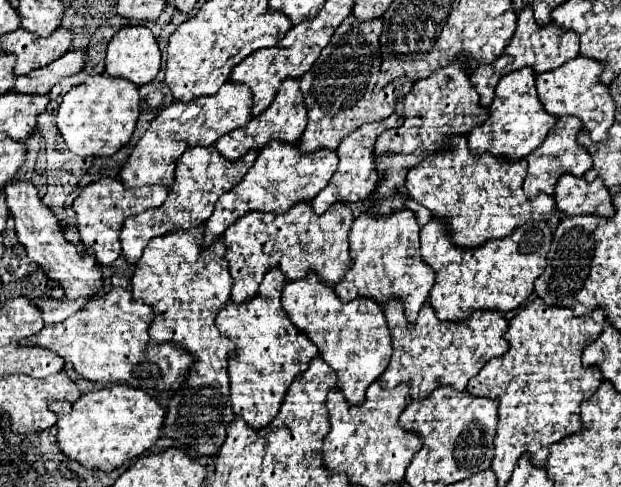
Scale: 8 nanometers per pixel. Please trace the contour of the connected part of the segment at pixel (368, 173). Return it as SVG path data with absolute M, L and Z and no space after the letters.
M390 115L388 119L384 121L378 121L378 123L366 123L362 127L358 127L358 131L350 133L348 137L342 139L342 143L338 145L336 153L340 157L340 163L338 163L338 169L336 173L332 175L330 183L324 187L324 191L320 191L314 199L312 199L312 207L318 215L322 215L332 203L336 201L344 201L344 203L352 203L352 201L360 201L360 199L366 199L380 183L380 175L376 171L376 155L374 155L374 145L376 145L376 139L378 135L384 131L384 129L390 129L390 127L398 127L402 123L400 115Z

